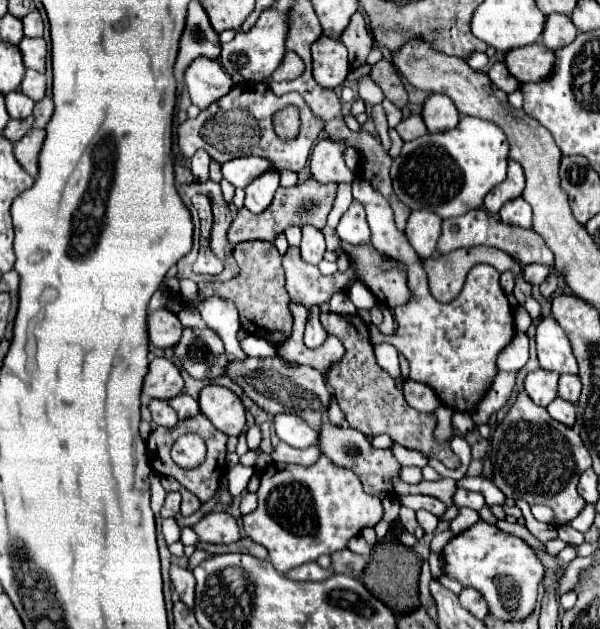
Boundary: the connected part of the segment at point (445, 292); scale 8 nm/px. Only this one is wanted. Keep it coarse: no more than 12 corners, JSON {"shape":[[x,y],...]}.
{"shape":[[485,245],[423,259],[431,295],[457,297],[469,269],[489,263],[515,277],[521,265]]}

